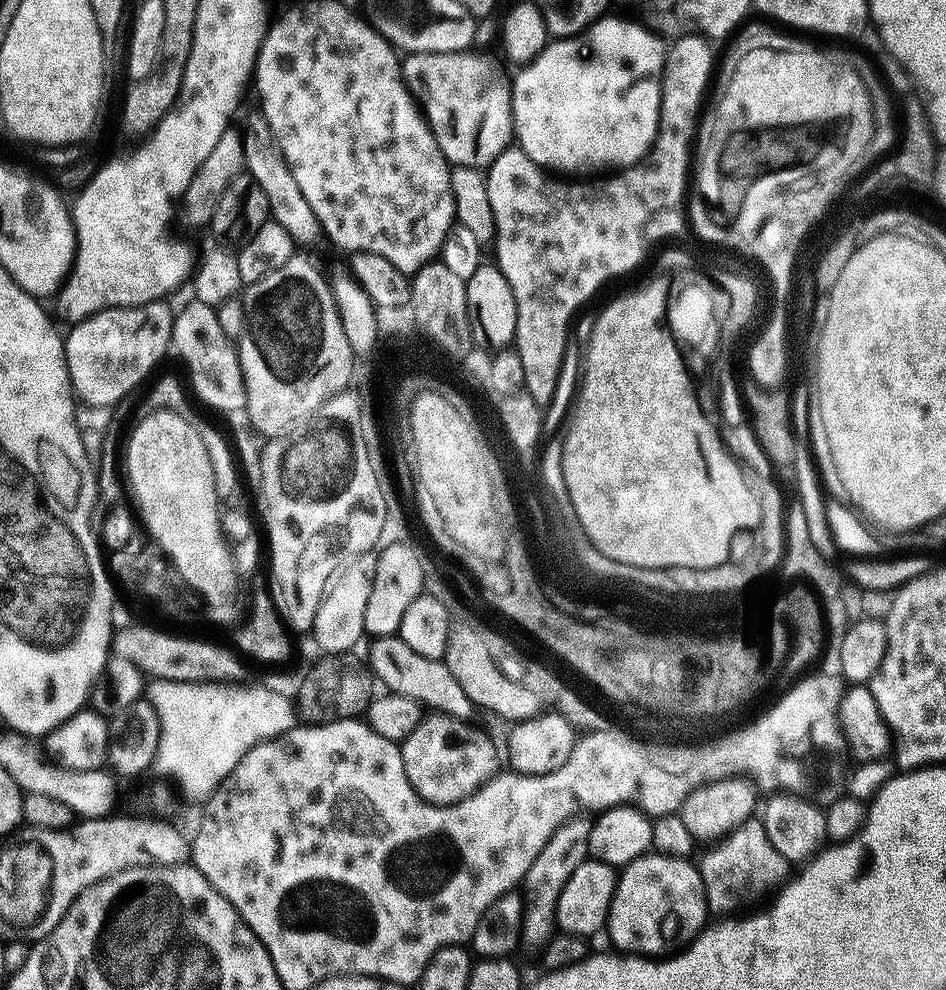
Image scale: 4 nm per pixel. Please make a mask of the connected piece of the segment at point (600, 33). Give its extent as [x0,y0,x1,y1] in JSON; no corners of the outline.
[511,15,666,178]

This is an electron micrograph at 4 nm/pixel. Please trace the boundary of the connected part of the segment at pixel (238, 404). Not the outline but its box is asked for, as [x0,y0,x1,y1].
[171,298,248,413]

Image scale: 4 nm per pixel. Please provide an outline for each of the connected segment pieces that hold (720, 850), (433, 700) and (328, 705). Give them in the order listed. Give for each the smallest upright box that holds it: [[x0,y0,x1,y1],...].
[[698,819,790,914],[367,635,474,721],[294,654,374,726]]

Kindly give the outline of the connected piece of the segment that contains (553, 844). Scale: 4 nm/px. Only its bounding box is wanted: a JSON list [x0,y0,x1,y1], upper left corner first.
[522,814,593,946]

